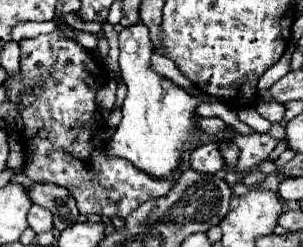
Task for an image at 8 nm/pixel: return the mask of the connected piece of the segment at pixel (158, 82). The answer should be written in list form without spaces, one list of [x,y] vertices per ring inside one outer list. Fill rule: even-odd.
[[[143,22],[127,26],[119,32],[119,50],[121,80],[125,82],[129,92],[121,106],[123,120],[107,146],[109,154],[129,160],[131,164],[149,172],[155,178],[169,176],[169,172],[173,172],[179,166],[179,158],[187,148],[187,142],[193,138],[191,116],[195,108],[203,102],[224,101],[207,94],[191,96],[181,86],[155,72],[151,68],[151,56],[155,48],[149,38],[149,28]]]

